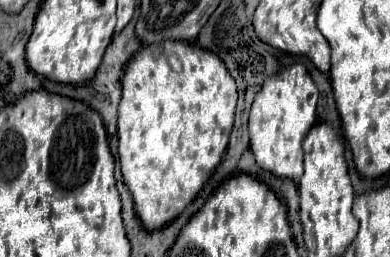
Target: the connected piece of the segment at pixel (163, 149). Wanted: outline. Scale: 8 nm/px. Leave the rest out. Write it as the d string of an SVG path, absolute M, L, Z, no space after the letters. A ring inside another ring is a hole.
M170 40L152 48L152 54L150 46L144 46L128 60L118 106L118 158L122 178L146 230L156 230L172 222L210 178L228 146L238 100L234 78L214 52L206 52L198 44L184 40Z

